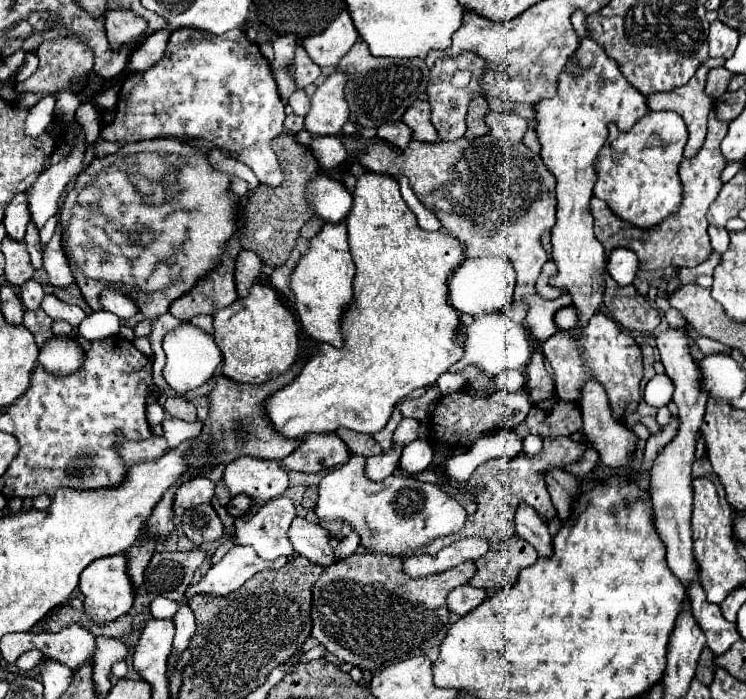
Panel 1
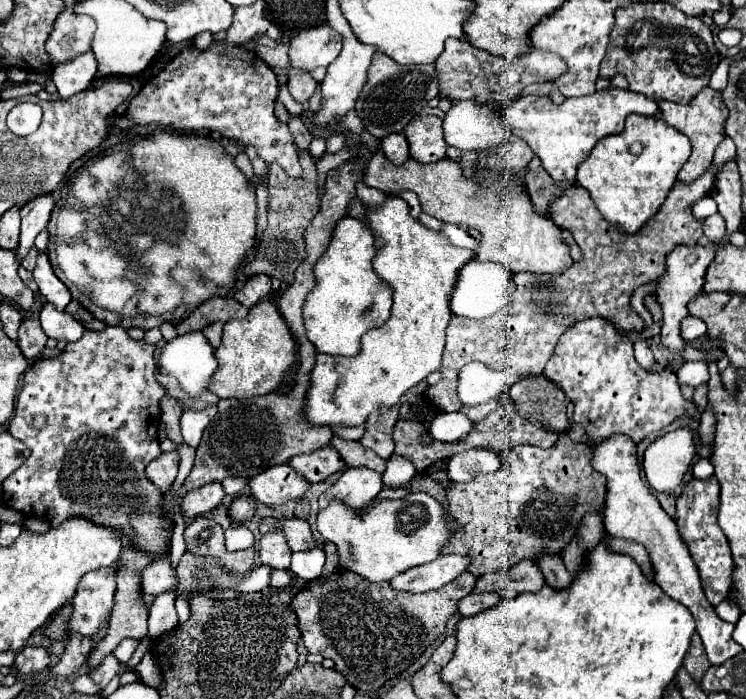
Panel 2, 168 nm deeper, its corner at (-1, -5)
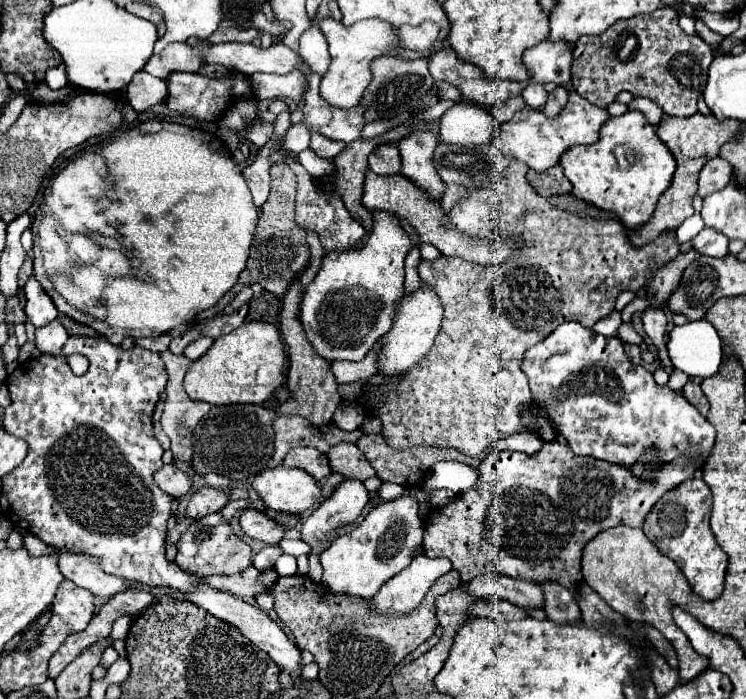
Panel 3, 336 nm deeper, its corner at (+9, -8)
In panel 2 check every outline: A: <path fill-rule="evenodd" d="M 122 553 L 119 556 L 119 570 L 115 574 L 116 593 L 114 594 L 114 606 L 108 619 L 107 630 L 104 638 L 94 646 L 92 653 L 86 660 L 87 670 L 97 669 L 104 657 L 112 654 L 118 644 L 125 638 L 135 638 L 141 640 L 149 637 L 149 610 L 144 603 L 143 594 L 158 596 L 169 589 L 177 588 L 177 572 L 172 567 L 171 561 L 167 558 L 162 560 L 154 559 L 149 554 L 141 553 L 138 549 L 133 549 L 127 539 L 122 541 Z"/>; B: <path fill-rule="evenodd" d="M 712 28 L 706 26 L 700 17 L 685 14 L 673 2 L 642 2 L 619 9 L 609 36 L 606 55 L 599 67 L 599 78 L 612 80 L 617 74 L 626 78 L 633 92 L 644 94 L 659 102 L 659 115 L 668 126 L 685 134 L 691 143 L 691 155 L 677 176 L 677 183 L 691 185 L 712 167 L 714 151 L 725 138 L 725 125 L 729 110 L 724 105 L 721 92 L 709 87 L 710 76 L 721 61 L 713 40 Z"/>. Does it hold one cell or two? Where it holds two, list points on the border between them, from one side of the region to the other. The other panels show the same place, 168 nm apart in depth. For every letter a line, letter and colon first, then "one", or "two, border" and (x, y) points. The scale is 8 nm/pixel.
A: two, border (155, 559), (149, 561), (137, 573), (139, 577), (139, 591), (142, 594)
B: two, border (708, 87), (706, 86), (686, 104), (666, 99), (659, 103)

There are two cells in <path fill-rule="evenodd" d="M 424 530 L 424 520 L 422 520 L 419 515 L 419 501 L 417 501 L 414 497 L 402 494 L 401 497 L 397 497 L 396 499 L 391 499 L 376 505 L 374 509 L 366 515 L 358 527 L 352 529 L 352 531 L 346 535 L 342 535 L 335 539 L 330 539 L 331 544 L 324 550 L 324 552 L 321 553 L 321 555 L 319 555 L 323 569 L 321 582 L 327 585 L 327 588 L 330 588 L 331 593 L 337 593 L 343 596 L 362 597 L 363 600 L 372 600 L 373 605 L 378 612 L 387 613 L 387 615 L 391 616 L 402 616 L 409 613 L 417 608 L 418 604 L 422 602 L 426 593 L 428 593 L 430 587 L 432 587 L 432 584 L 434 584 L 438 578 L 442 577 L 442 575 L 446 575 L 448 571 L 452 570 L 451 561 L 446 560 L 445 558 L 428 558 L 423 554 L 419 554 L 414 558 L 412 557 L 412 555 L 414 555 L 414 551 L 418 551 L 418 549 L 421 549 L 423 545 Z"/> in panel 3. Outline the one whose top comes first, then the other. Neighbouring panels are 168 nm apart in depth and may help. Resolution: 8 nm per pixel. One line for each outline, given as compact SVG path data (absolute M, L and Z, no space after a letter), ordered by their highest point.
M401 495L376 505L363 521L348 534L330 539L331 544L319 555L323 569L321 582L331 593L372 600L382 585L401 573L410 562L414 551L423 545L424 520L419 515L419 501Z
M419 554L401 573L382 585L372 597L373 605L378 612L391 616L409 613L422 602L432 584L451 570L451 561Z

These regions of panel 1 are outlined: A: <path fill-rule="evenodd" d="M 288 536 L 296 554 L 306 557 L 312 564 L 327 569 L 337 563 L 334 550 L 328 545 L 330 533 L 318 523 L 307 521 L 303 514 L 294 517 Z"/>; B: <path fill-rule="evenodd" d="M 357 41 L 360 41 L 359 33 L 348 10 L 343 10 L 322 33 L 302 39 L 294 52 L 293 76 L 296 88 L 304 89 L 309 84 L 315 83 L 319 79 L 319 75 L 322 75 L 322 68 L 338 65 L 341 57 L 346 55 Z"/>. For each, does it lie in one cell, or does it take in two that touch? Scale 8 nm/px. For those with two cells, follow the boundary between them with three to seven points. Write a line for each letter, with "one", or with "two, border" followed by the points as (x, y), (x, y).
A: one
B: two, border (301, 42), (308, 56), (322, 67)

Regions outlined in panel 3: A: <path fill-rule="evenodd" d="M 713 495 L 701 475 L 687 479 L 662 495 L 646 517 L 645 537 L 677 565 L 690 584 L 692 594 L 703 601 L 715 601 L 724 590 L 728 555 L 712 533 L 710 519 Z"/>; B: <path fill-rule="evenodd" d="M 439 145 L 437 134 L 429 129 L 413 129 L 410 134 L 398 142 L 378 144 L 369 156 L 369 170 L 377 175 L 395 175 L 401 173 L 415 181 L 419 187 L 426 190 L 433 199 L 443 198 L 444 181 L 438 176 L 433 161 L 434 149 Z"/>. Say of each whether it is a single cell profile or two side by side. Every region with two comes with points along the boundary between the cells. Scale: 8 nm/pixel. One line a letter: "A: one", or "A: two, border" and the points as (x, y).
A: one
B: two, border (395, 142), (394, 144), (399, 152), (400, 172)

